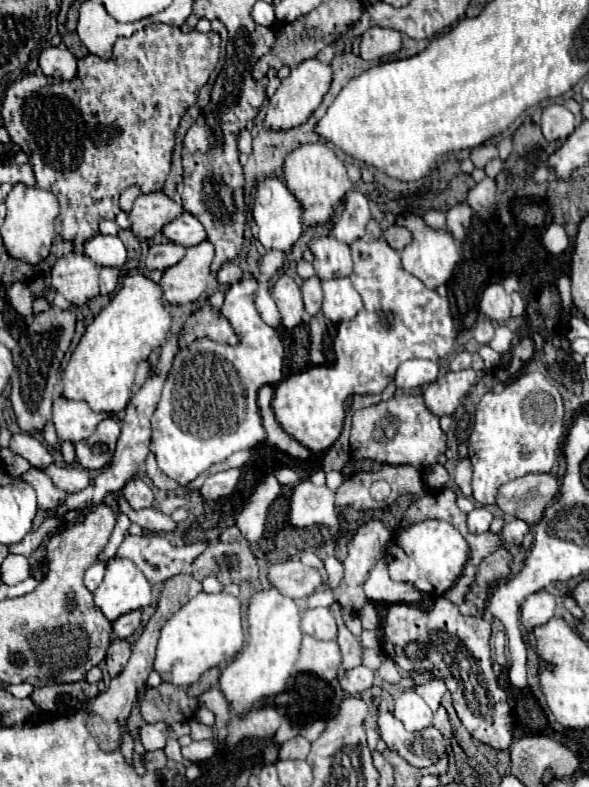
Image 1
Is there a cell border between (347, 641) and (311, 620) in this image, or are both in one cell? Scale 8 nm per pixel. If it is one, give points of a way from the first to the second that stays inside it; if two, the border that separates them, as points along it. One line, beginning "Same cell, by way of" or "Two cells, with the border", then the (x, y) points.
Two cells, with the border (329, 608), (331, 609), (331, 612), (335, 615), (335, 618), (338, 620), (339, 623), (339, 633), (337, 636), (337, 640)

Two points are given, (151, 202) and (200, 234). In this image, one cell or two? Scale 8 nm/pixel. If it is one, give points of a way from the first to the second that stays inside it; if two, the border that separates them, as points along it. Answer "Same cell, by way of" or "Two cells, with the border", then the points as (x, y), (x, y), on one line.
Two cells, with the border (160, 236), (161, 228), (164, 228), (164, 225), (167, 225), (170, 221), (180, 217), (185, 210)

